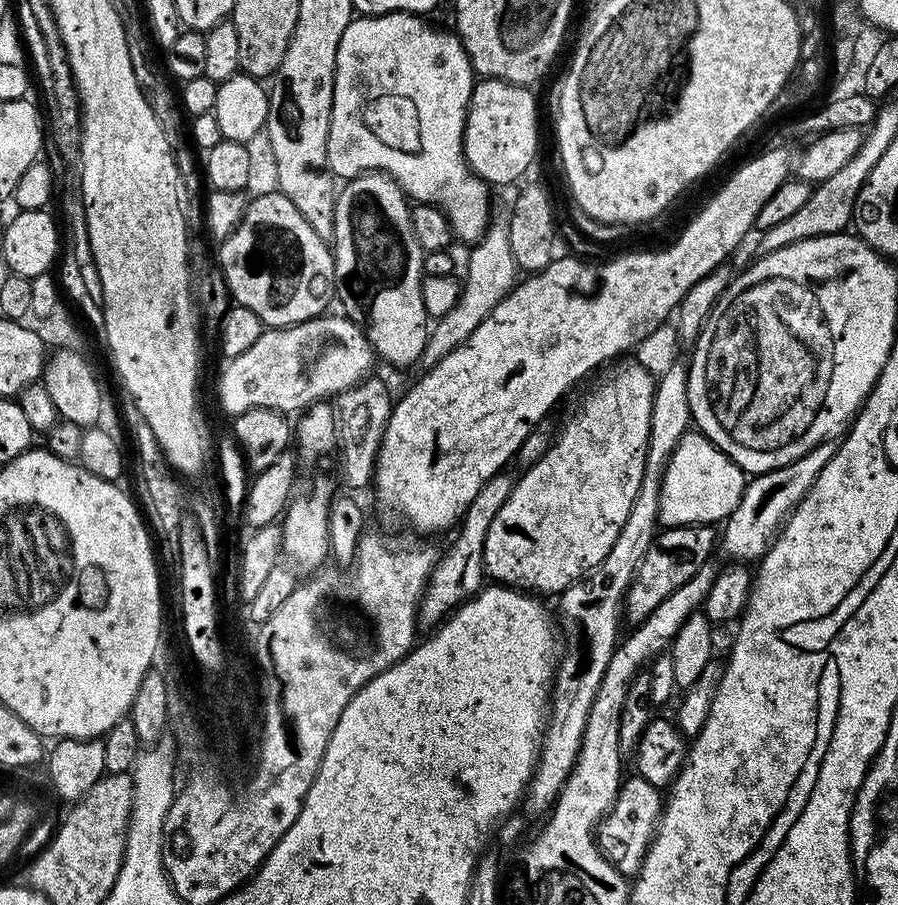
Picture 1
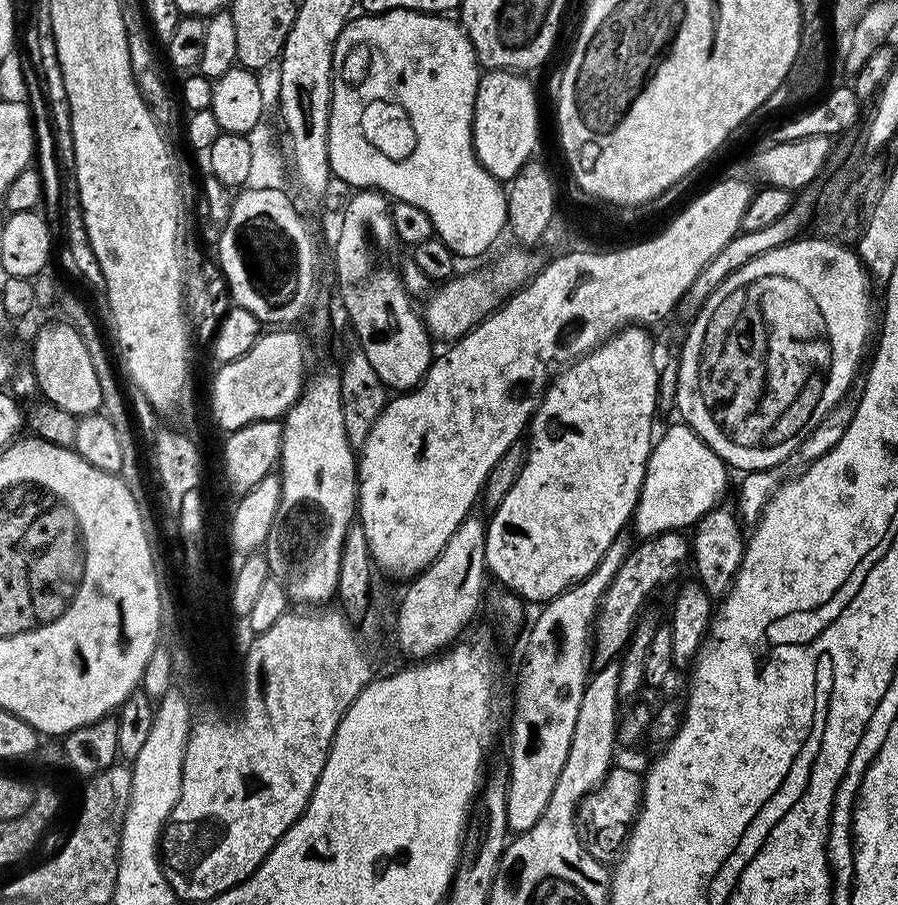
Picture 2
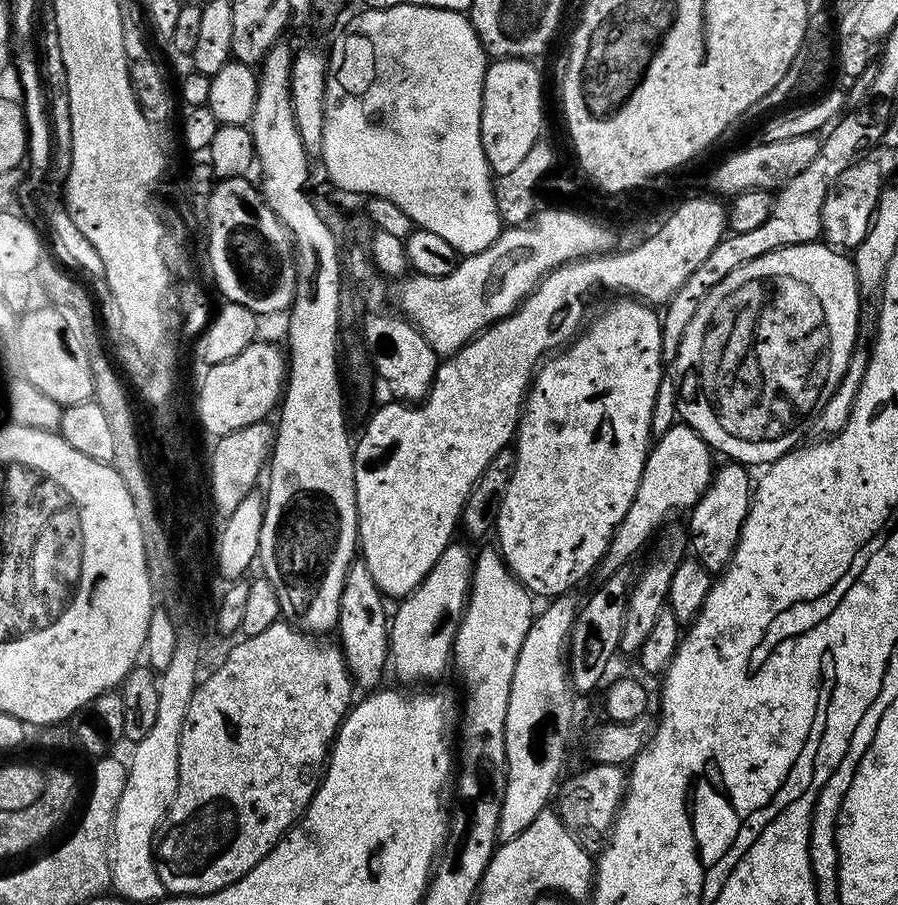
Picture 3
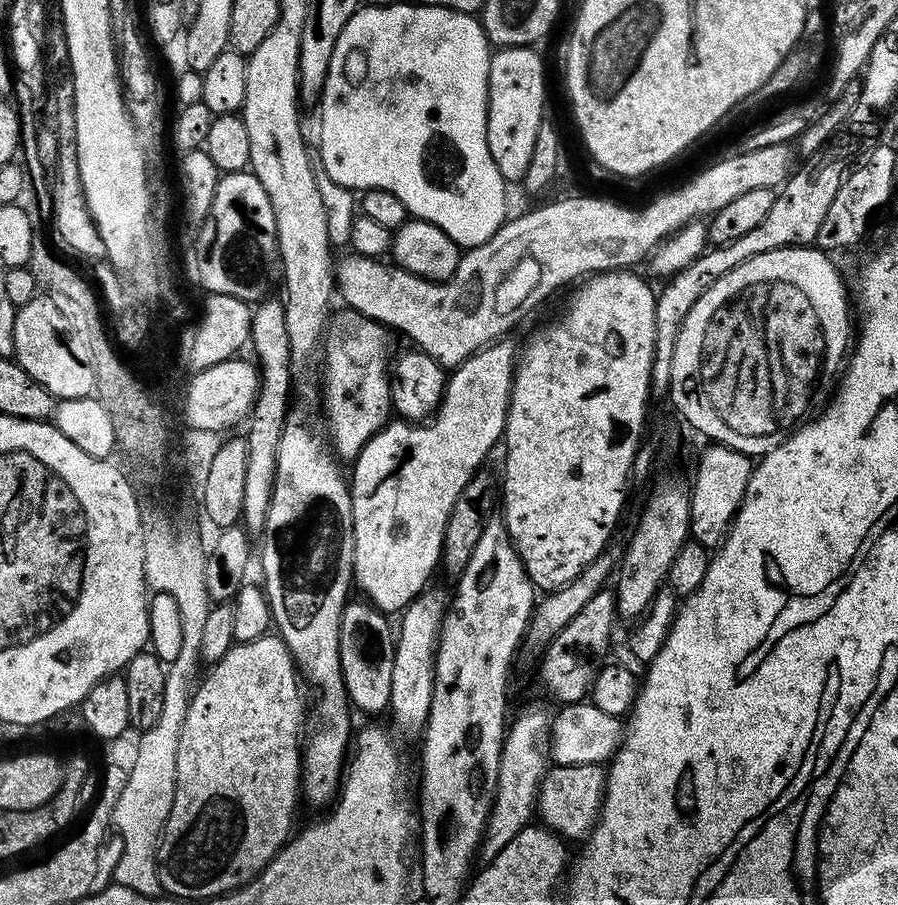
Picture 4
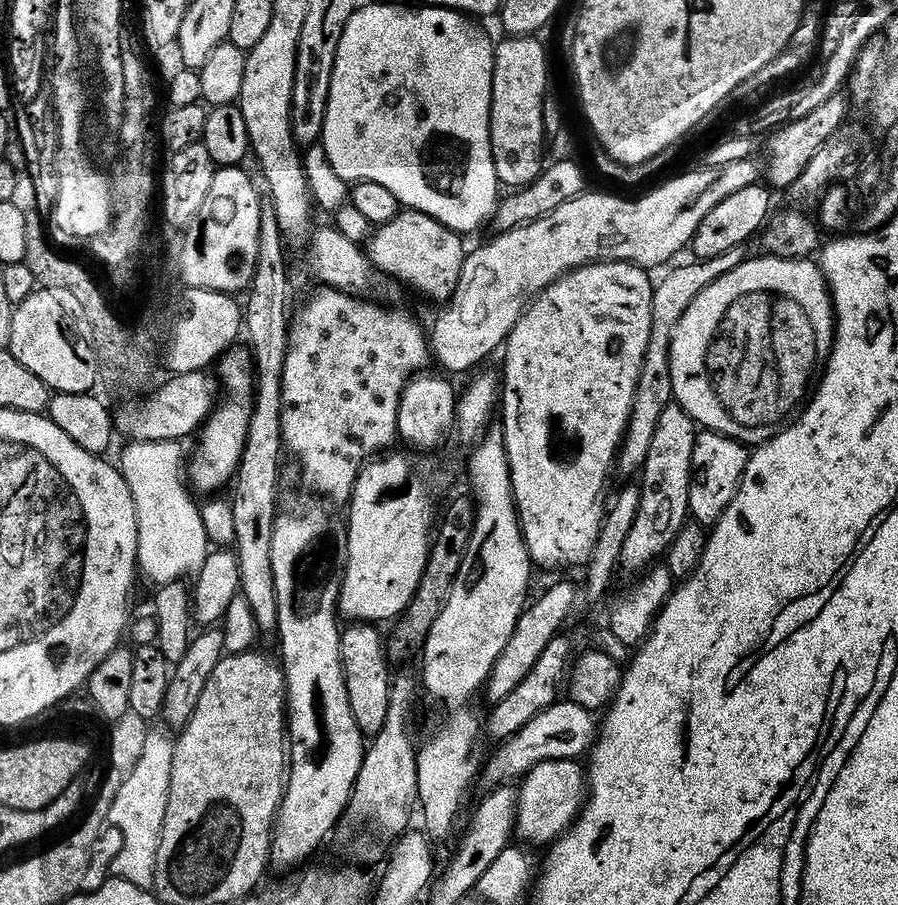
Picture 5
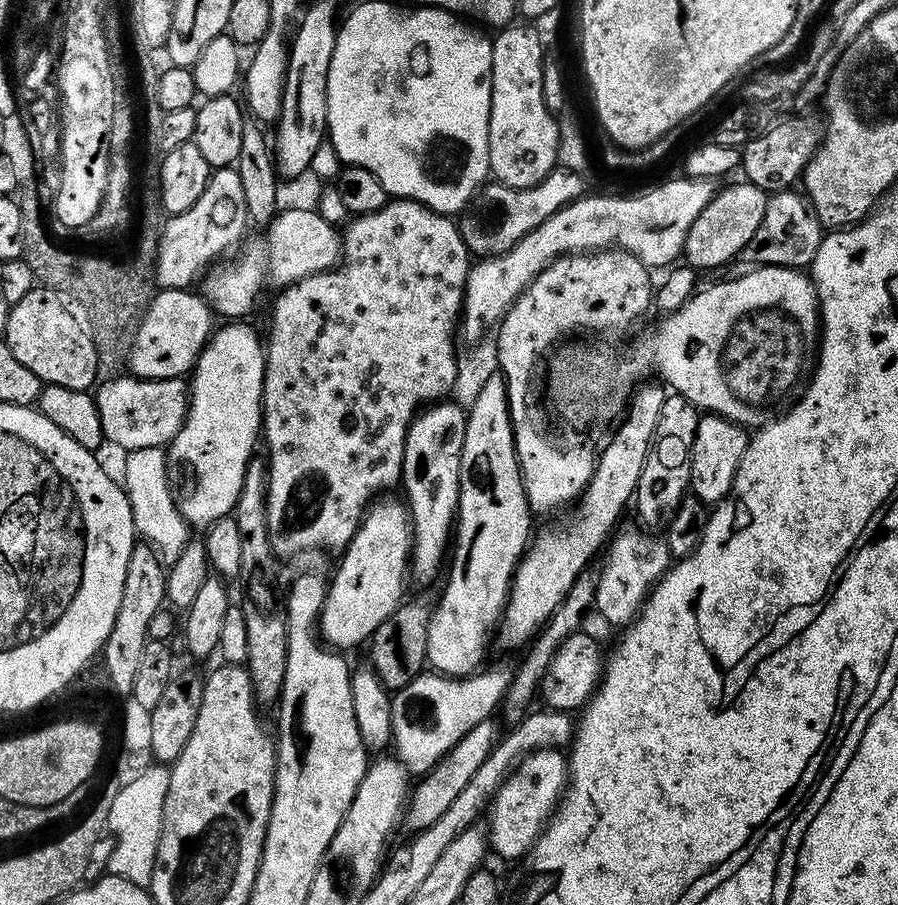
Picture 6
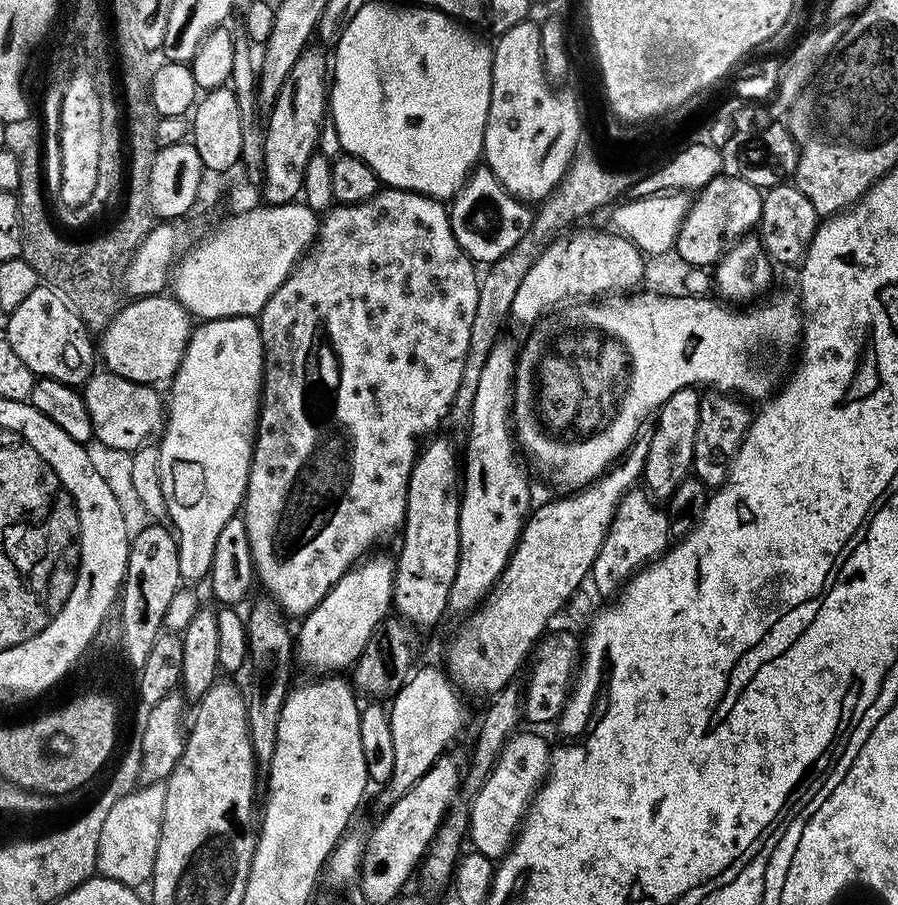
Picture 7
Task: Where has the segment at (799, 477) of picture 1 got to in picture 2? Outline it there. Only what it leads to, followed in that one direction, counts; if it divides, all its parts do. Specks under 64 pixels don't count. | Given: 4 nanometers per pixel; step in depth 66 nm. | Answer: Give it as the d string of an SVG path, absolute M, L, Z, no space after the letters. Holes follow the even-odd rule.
M860 378L853 380L848 388L848 394L842 397L841 400L828 411L826 418L822 418L822 422L818 427L796 447L795 452L788 457L785 463L774 468L767 468L761 472L749 472L743 477L744 481L740 484L740 504L738 503L738 512L745 521L755 522L760 519L760 516L764 513L764 508L768 505L768 500L776 493L777 488L793 475L794 470L807 468L812 461L822 458L822 454L834 450L834 446L838 446L838 442L842 442L842 434L846 434L846 426L850 426L850 422L856 413L856 401L862 398L863 393L864 380Z

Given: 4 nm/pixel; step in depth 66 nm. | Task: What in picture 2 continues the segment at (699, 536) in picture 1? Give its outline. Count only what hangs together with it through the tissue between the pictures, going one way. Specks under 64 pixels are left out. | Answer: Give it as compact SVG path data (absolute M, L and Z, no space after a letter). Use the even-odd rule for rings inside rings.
M683 531L663 532L661 536L641 539L639 543L637 548L635 545L629 551L622 566L618 566L618 574L614 574L610 586L604 592L604 597L600 599L590 649L590 664L593 669L604 668L623 653L628 647L628 639L636 629L637 620L645 611L644 603L655 594L656 588L670 583L687 560L689 563L690 540Z

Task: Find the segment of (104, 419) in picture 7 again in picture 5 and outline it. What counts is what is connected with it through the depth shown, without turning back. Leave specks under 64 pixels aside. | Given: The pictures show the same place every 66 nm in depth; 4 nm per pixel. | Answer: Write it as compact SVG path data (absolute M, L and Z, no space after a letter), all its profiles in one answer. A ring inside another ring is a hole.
M207 371L173 374L160 389L124 400L114 408L114 428L117 433L129 436L133 442L167 442L179 436L188 436L197 431L207 420L214 407L212 395L217 395L218 384L208 377Z

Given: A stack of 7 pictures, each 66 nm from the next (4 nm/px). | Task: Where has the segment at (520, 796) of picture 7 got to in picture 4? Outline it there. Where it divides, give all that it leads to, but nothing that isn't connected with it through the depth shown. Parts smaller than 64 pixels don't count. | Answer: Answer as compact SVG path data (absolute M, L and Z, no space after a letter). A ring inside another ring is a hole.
M565 764L549 767L544 774L544 781L540 784L540 794L536 797L539 823L565 841L587 841L600 818L605 787L606 772L599 764Z

